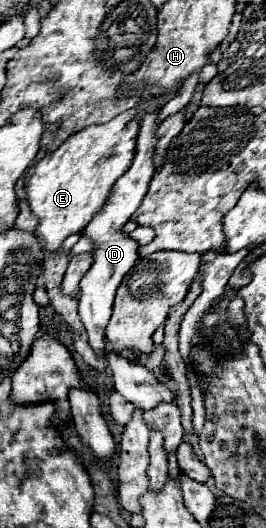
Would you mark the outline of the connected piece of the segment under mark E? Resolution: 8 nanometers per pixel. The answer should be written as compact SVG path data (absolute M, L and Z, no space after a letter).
M126 110L106 124L76 132L56 152L44 156L26 170L26 200L38 218L34 234L42 242L46 254L58 252L68 236L82 232L90 224L90 218L106 206L114 182L132 166L138 130L140 120L136 118L136 110Z

